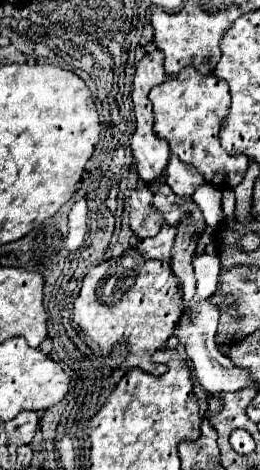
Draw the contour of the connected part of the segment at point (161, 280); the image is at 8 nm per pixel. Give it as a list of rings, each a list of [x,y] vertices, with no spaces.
[[[135,248],[91,268],[73,302],[75,324],[99,344],[103,358],[111,368],[127,370],[125,366],[143,366],[143,370],[151,374],[163,374],[167,370],[165,366],[155,364],[151,356],[165,346],[181,312],[181,288],[169,262],[147,260]]]

